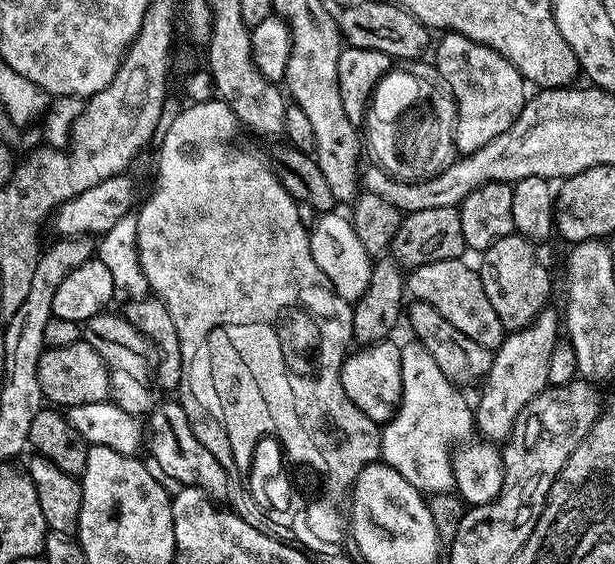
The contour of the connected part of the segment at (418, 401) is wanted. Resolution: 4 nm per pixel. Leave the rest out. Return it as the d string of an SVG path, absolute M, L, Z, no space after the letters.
M410 340L401 346L401 363L403 364L403 392L393 419L381 426L381 456L380 461L389 466L407 480L415 489L426 496L445 494L454 489L453 482L453 452L458 444L464 443L470 437L469 432L475 428L475 410L458 387L449 382L443 372L439 372L439 364L427 352L427 348L416 340Z

